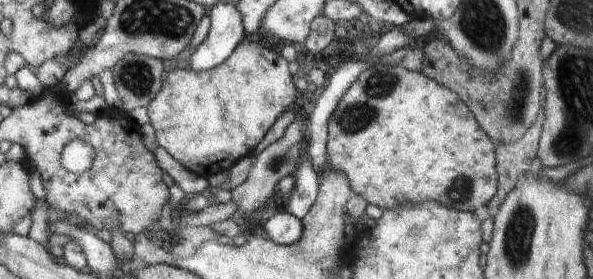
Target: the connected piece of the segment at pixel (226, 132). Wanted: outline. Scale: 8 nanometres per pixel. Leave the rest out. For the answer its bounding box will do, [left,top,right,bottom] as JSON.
[145,39,297,179]

